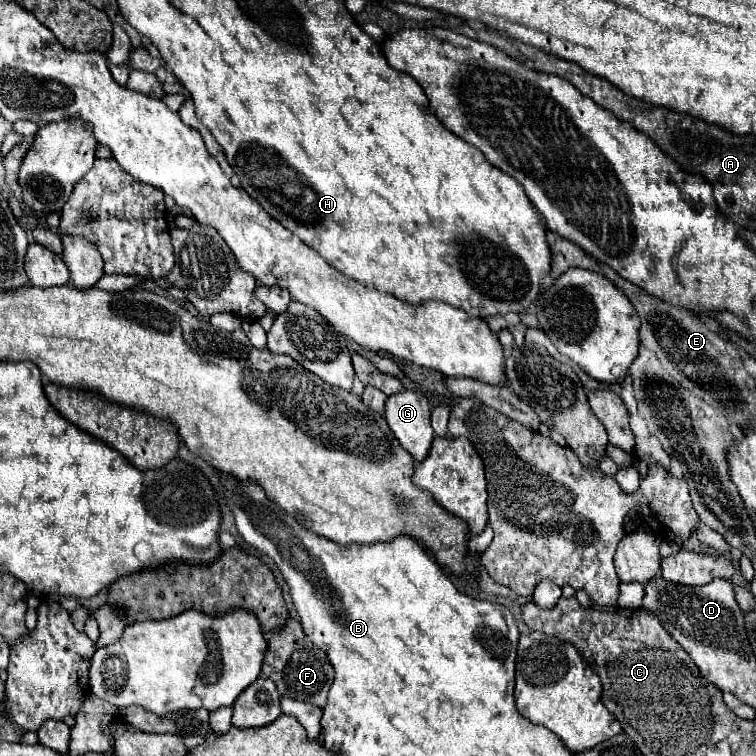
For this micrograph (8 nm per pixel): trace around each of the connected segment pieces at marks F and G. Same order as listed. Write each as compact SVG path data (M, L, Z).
M291 617L269 639L269 649L263 659L263 675L275 681L281 697L291 697L295 701L311 703L317 707L325 705L329 687L333 683L333 667L327 655L307 639L301 623Z
M403 389L385 401L387 425L395 439L399 439L401 447L409 451L417 463L429 455L429 447L435 437L429 417L431 407L421 391Z

